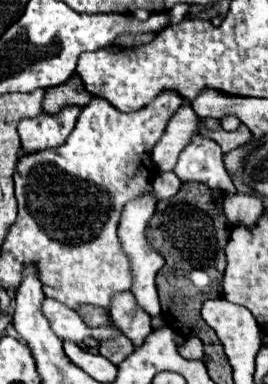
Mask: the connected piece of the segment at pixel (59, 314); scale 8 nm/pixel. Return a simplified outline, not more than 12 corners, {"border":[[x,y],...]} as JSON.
{"border":[[44,299],[54,333],[74,343],[112,339],[110,325],[88,327],[74,309]]}

